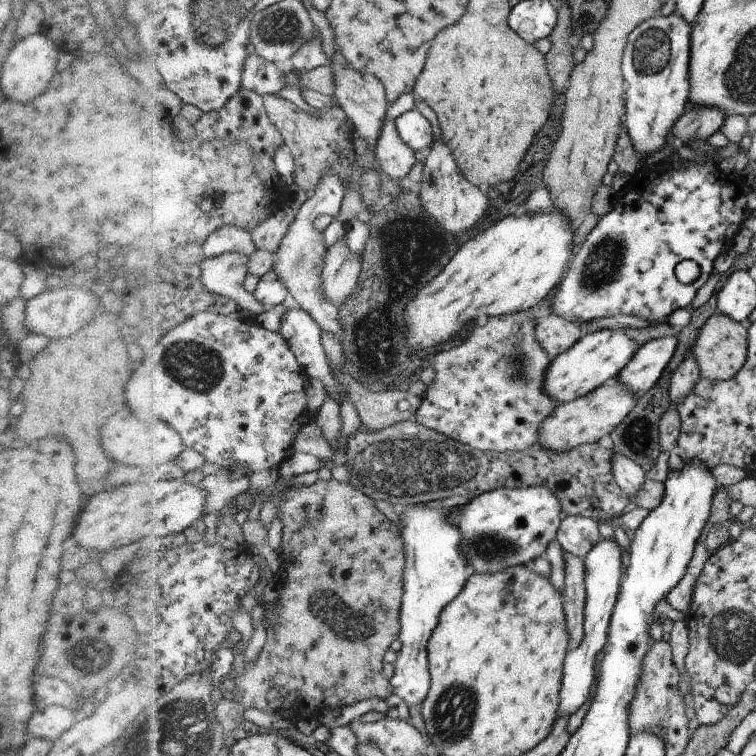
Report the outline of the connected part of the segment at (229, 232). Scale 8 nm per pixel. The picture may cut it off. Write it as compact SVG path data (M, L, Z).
M226 225L217 230L204 244L206 258L219 257L226 253L254 254L258 249L248 229Z

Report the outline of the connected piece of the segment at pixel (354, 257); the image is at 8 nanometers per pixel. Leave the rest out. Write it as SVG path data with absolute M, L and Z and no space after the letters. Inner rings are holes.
M344 237L329 247L323 281L327 297L341 306L358 288L363 267L363 256L357 253Z

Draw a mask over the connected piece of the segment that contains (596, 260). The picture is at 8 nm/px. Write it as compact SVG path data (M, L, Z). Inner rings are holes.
M683 160L685 166L679 170L673 169L661 177L655 178L654 180L638 180L638 176L628 185L628 188L624 190L614 201L612 206L612 211L606 214L596 226L590 231L586 236L586 240L578 250L575 250L570 264L568 264L569 269L566 273L566 278L563 283L560 284L555 296L554 305L552 306L552 314L564 317L576 324L589 323L594 319L601 319L606 317L612 317L614 315L634 315L642 319L642 321L654 322L654 323L664 323L666 318L678 310L678 308L686 308L686 306L691 306L692 298L696 296L698 288L704 286L704 282L708 280L710 272L712 272L712 264L714 260L724 252L724 250L729 250L732 244L732 238L738 234L742 222L744 222L744 216L746 216L746 194L751 191L752 186L750 186L743 172L725 174L718 168L720 161L712 160L706 163L695 163L692 161ZM681 260L693 260L700 266L701 273L698 278L691 283L682 284L678 282L676 276L674 276L674 268Z

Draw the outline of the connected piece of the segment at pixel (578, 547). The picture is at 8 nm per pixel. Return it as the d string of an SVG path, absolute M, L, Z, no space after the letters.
M580 515L565 516L557 540L564 553L584 559L588 551L602 538L599 523L590 517Z

